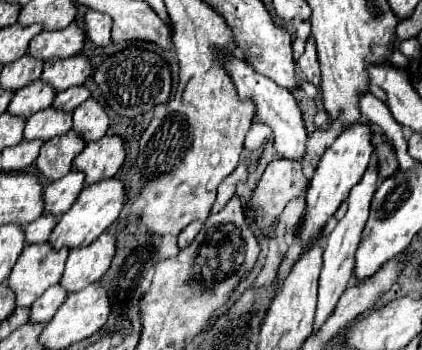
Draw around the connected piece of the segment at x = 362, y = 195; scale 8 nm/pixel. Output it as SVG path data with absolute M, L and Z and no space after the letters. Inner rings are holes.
M371 164L367 168L367 172L363 174L361 182L357 186L353 186L353 190L349 192L347 214L335 224L335 228L327 236L327 244L325 244L325 252L323 252L323 270L321 270L321 276L319 276L319 302L317 302L317 314L315 314L313 330L317 330L327 320L327 316L333 312L339 296L343 294L343 290L349 286L349 282L353 278L355 252L361 244L361 236L363 236L363 230L365 230L365 222L369 218L369 206L371 206L373 194L377 190L377 184L379 184L377 166Z

